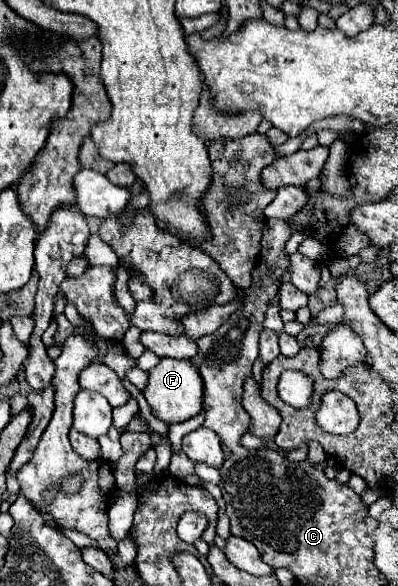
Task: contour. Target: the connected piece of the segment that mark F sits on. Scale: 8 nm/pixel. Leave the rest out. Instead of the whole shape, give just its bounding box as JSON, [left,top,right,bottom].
[143,358,203,424]

